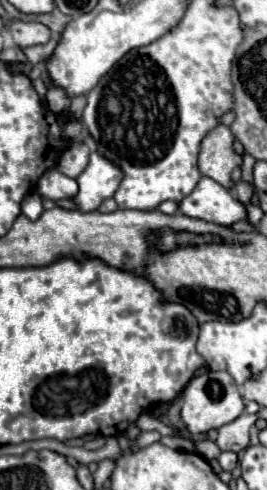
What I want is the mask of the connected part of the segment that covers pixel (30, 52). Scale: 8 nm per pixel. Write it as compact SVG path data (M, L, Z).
M54 34L54 36L52 36L52 40L48 42L48 46L32 46L32 48L26 48L26 50L24 50L24 54L28 56L30 64L34 66L34 62L40 62L42 58L50 56L50 54L54 52L54 48L58 46L58 40L60 40L60 34Z

